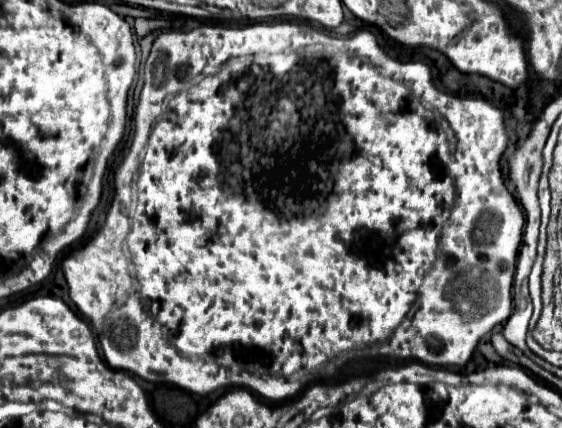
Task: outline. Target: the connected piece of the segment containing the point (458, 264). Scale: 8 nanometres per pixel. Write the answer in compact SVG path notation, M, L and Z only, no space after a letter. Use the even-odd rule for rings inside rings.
M286 21L271 24L251 23L238 28L204 23L190 32L162 32L156 38L154 46L150 50L150 56L146 60L144 88L142 88L138 108L135 111L134 124L132 145L125 154L123 162L114 172L114 186L117 193L111 202L104 226L88 244L72 250L62 262L69 296L72 298L72 302L78 306L80 314L86 320L90 320L90 324L94 326L94 332L100 338L102 354L104 354L110 368L136 374L142 380L148 380L154 384L174 384L182 390L188 390L188 392L194 392L200 396L206 396L218 388L246 388L250 392L254 390L258 396L266 398L268 402L284 402L288 398L297 396L308 384L316 380L338 378L344 369L356 361L374 361L384 358L386 346L390 346L394 360L408 358L410 362L418 360L418 362L432 364L432 366L464 366L472 358L478 340L486 332L490 332L498 322L504 322L510 316L510 312L512 312L512 282L514 282L514 272L516 272L518 250L522 244L524 214L522 214L514 194L508 190L504 176L502 176L502 168L500 168L500 160L508 148L508 132L504 128L502 111L482 97L452 96L452 94L438 90L432 82L431 72L426 64L420 61L400 62L388 56L380 48L376 36L371 31L360 30L352 36L341 36L334 32L330 34L324 29L322 32L321 29L314 28L307 23ZM242 110L246 112L246 120L256 120L256 124L244 122ZM438 264L440 264L440 272L438 272L440 276L438 274L434 276L432 270L438 268Z

